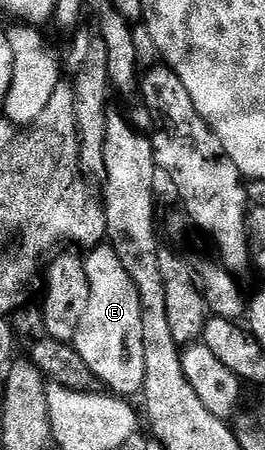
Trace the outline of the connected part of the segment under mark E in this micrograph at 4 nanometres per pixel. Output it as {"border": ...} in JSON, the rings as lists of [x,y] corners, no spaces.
{"border":[[[110,245],[92,247],[85,255],[89,277],[89,305],[81,317],[73,346],[87,368],[108,392],[120,397],[138,396],[145,381],[145,345],[141,345],[140,287],[133,280]]]}

